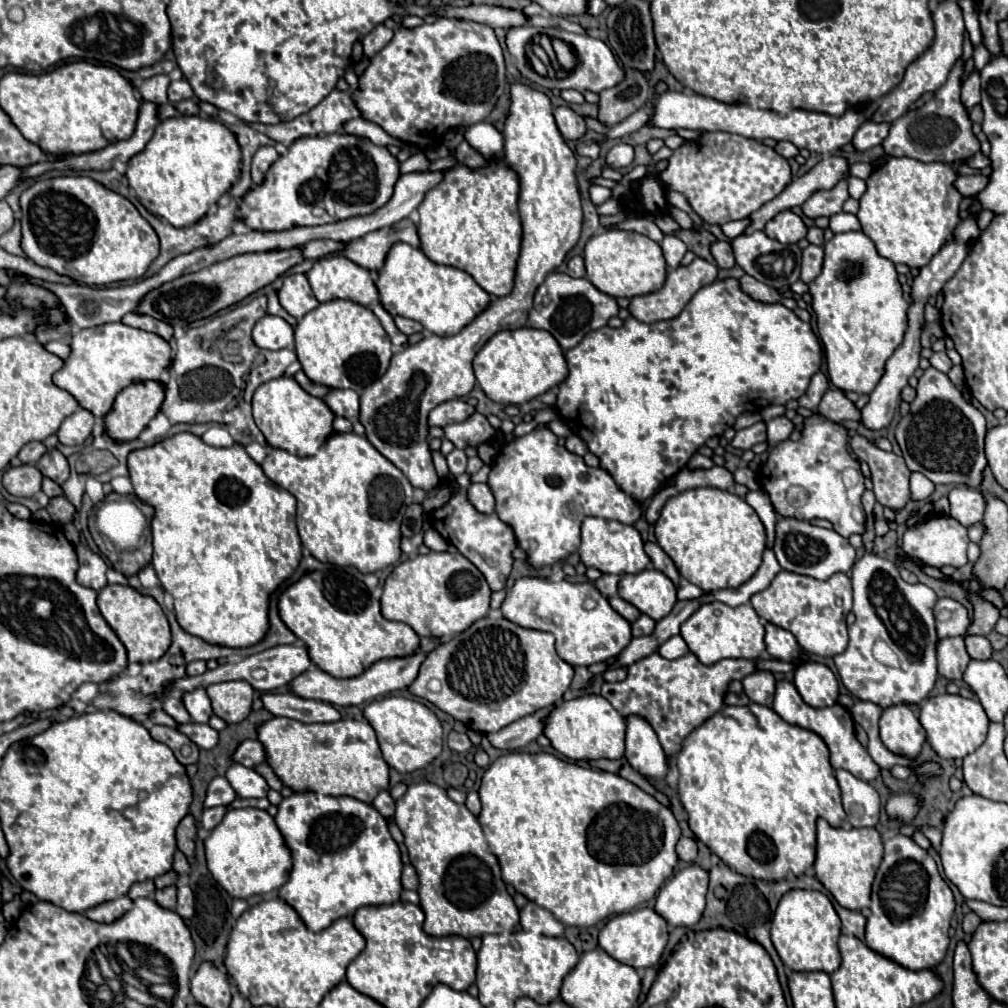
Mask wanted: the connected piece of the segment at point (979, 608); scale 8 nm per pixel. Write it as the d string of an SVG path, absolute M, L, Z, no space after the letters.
M969 594L969 598L973 600L973 606L975 606L975 610L973 610L975 622L969 626L967 634L985 636L985 634L989 634L993 630L995 622L999 620L999 610L993 604L989 604L987 600L983 600L983 598L975 596L975 594Z

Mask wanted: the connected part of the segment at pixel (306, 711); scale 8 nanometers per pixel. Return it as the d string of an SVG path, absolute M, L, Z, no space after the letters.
M261 692L259 698L263 702L263 708L267 712L271 712L273 716L291 718L291 720L299 720L305 724L337 722L341 718L333 704L317 702L317 700L305 700L305 698L299 698L291 692L285 692L285 694Z

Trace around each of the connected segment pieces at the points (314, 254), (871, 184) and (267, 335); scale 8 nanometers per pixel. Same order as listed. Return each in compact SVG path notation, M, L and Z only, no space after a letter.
M313 240L311 244L303 244L301 250L305 254L305 258L323 258L327 254L335 254L335 252L343 252L345 242L335 242L335 240Z
M889 158L883 166L875 168L875 172L867 180L867 192L861 198L857 218L863 226L863 232L875 242L877 252L895 264L923 268L941 250L941 246L953 238L953 228L961 222L959 204L963 196L957 192L953 182L955 170L949 164L941 162L923 164L913 158Z
M263 316L253 328L253 342L265 350L281 350L293 346L293 326L279 316Z

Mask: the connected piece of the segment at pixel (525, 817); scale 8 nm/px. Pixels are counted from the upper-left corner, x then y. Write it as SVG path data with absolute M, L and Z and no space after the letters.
M509 752L503 754L501 758L497 758L483 774L481 778L481 786L479 786L479 798L481 798L481 814L477 816L485 840L489 844L489 850L497 856L499 864L501 864L501 872L503 872L503 882L511 884L519 894L523 894L527 900L539 904L541 908L549 910L559 922L563 922L565 926L595 926L597 922L605 920L607 916L613 914L623 914L623 912L631 912L633 908L637 908L639 904L651 900L657 890L661 888L661 884L673 876L673 868L677 864L677 854L675 854L675 844L681 836L679 824L673 816L673 812L663 806L661 802L657 802L651 794L643 792L639 786L631 784L629 780L621 778L619 774L611 774L611 772L603 772L603 770L593 770L593 768L583 768L579 764L571 764L565 762L561 758L557 758L555 754L549 752L537 752L537 754L529 754L529 752Z

